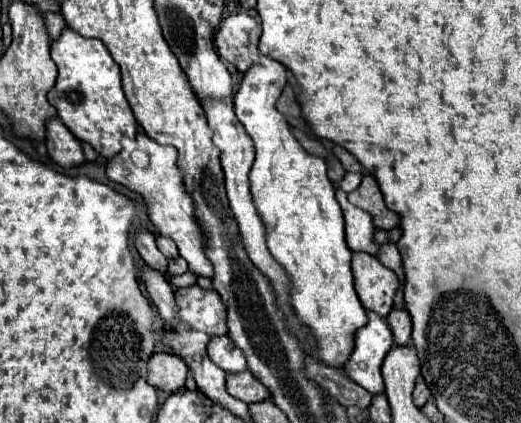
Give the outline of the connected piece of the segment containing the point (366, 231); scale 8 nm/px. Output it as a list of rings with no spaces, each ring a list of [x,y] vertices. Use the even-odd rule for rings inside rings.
[[[342,188],[336,190],[336,198],[342,206],[344,212],[344,220],[346,220],[346,242],[352,250],[362,250],[362,252],[370,252],[370,254],[378,254],[380,244],[374,240],[374,222],[372,216],[360,208],[356,208],[354,204],[348,202],[348,196]]]

